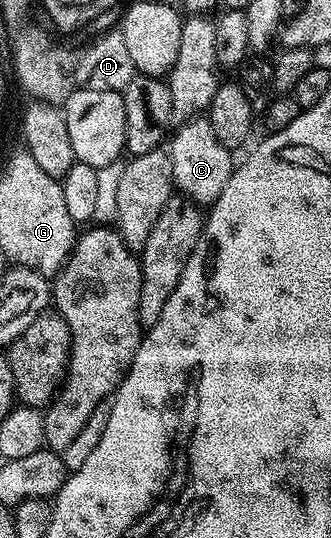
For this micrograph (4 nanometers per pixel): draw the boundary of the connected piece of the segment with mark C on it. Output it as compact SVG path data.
M194 118L176 125L168 141L167 151L176 191L189 197L198 206L212 206L219 194L223 194L223 186L227 186L231 178L235 159L233 160L234 153L224 148L219 138L215 138L215 130L211 130L209 119Z

